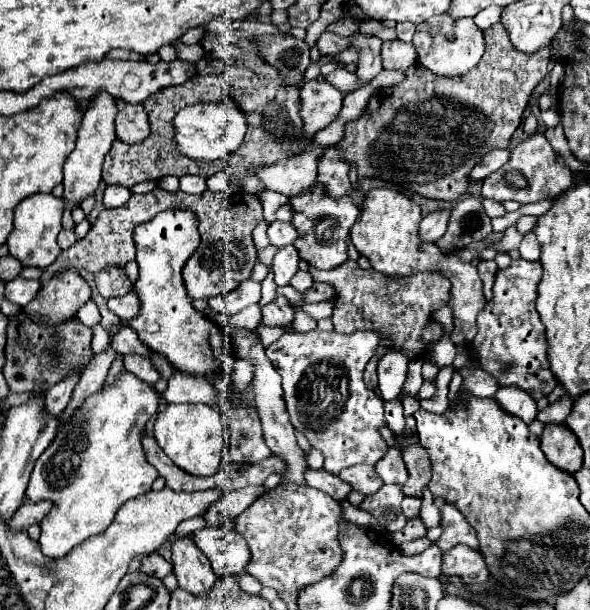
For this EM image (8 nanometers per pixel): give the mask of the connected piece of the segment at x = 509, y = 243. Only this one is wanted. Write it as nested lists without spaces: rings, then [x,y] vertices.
[[[509,227],[505,231],[505,237],[501,243],[495,243],[492,249],[496,251],[511,251],[511,249],[519,249],[519,243],[521,243],[521,233],[517,233],[515,227]]]

